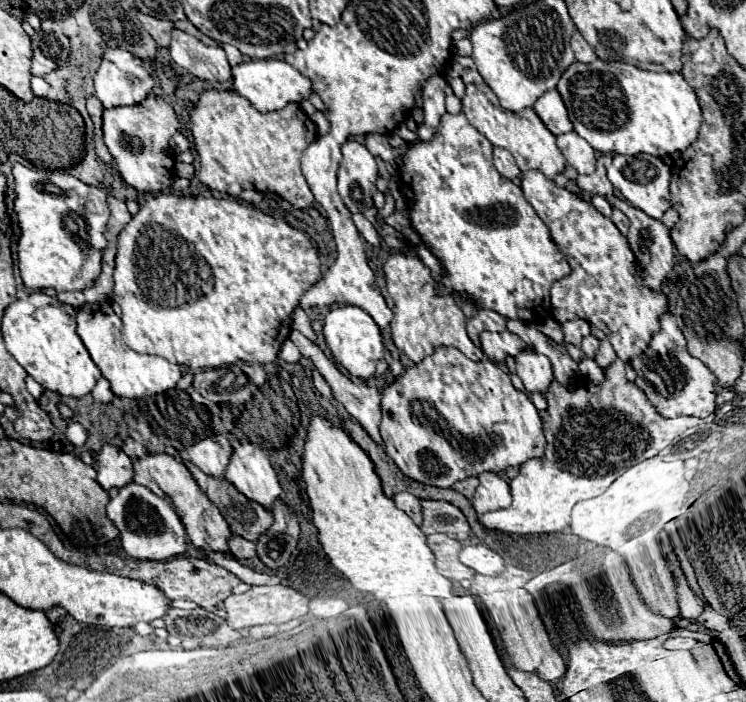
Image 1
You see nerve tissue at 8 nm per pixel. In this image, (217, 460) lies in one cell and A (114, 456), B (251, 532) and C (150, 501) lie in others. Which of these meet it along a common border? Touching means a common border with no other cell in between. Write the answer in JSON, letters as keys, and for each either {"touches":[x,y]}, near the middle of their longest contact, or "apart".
{"A":"apart","B":{"touches":[201,469]},"C":"apart"}

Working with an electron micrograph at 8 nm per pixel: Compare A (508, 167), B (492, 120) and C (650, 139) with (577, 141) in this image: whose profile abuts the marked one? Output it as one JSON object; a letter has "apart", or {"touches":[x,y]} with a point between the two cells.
{"A":"apart","B":{"touches":[560,151]},"C":{"touches":[585,141]}}

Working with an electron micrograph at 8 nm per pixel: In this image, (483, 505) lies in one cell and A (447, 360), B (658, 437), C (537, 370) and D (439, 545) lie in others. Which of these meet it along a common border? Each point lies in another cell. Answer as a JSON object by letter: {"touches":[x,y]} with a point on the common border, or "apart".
{"A":{"touches":[489,471]},"B":{"touches":[502,507]},"C":"apart","D":"apart"}

